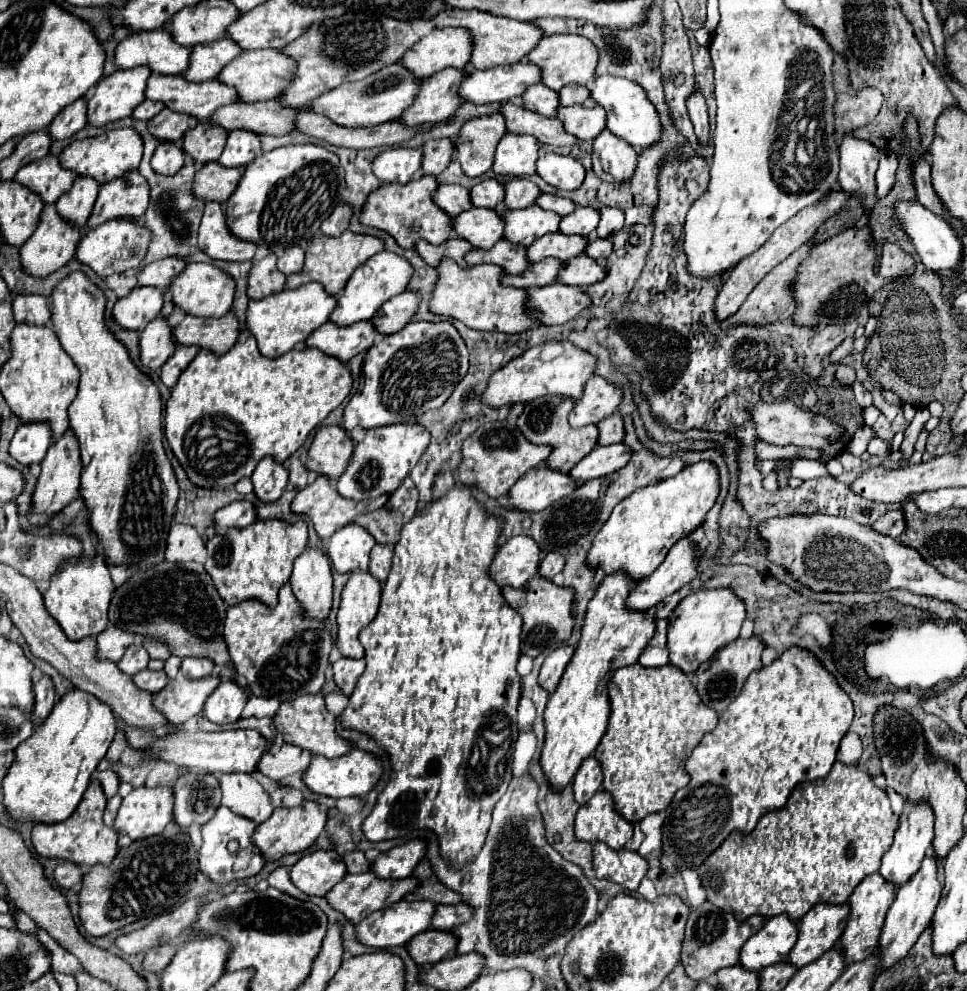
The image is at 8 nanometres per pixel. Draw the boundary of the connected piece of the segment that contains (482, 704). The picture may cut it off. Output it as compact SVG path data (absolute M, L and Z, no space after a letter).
M456 486L456 488L452 488L446 496L442 496L438 502L432 502L428 508L426 508L426 512L424 514L416 514L404 528L402 528L402 534L400 534L400 540L398 540L398 544L396 544L396 550L394 550L394 556L392 556L392 568L390 568L390 574L388 574L388 580L386 580L386 584L384 584L384 588L382 588L382 602L380 602L380 610L378 610L378 614L376 614L376 618L360 632L360 644L364 646L364 650L366 650L366 656L364 656L364 660L366 660L366 670L364 670L364 674L358 678L358 684L356 684L356 688L354 688L354 692L350 694L350 698L348 698L348 706L346 706L346 710L342 712L342 716L340 716L340 724L342 724L342 728L348 728L348 730L356 730L356 732L364 732L364 734L368 734L388 756L390 756L390 766L392 766L392 772L390 772L390 780L386 782L386 786L384 786L384 790L378 794L378 800L376 800L376 806L374 806L374 810L364 818L364 822L362 822L362 832L364 832L364 836L366 836L366 840L370 840L370 842L382 842L382 840L392 840L392 838L402 838L402 836L406 836L410 830L418 830L418 828L428 828L428 830L432 830L436 836L438 836L438 848L440 848L440 856L444 858L444 860L448 860L456 870L460 870L460 868L464 868L466 864L470 864L470 862L474 862L476 858L478 858L478 852L480 852L480 848L484 846L484 838L486 838L486 832L488 832L488 828L490 828L490 822L492 822L492 808L494 808L494 804L502 798L502 794L506 792L506 788L508 788L508 784L510 784L510 776L512 776L512 758L510 758L510 752L514 754L514 742L516 742L516 738L518 738L518 720L516 720L516 706L518 706L518 698L520 698L520 676L518 676L518 672L516 672L516 662L518 662L518 656L520 656L520 630L522 630L522 618L518 618L518 612L516 610L510 610L510 606L506 604L506 600L502 598L502 592L500 592L500 588L496 586L496 582L486 574L486 566L490 566L490 558L494 558L494 550L498 548L498 540L500 540L500 528L502 528L502 522L498 520L498 518L488 518L488 514L478 506L478 502L474 500L474 496L472 496L472 488L460 488L460 486Z

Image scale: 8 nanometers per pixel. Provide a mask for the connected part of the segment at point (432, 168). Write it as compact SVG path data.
M448 138L428 140L422 144L422 172L428 176L438 176L444 172L454 156L454 144Z

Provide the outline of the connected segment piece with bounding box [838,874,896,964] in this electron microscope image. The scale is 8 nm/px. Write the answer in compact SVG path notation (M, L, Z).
M870 874L870 878L864 878L854 894L850 896L848 900L848 906L850 906L850 914L848 914L848 922L846 922L846 928L842 932L842 936L838 938L838 946L844 954L844 960L846 964L854 964L854 962L862 962L866 960L878 946L878 934L882 930L882 922L884 922L884 916L886 916L886 910L890 908L890 902L894 902L894 886L886 886L886 882L882 882L882 876L880 874Z

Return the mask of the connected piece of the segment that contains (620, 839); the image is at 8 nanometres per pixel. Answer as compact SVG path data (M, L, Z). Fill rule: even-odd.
M600 790L576 814L576 838L582 842L604 842L612 850L624 848L632 838L632 824L616 810L610 794Z

